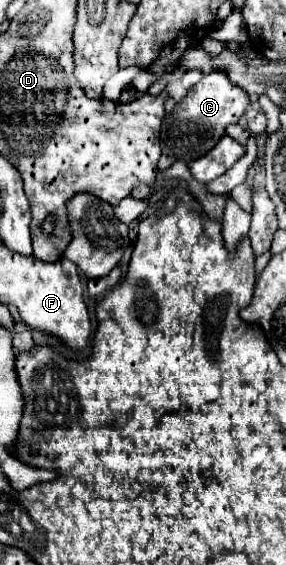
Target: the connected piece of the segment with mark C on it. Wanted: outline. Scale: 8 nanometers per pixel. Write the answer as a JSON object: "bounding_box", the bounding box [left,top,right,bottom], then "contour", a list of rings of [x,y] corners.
{"bounding_box":[157,71,249,171],"contour":[[[213,71],[205,75],[197,85],[187,91],[181,103],[177,103],[169,113],[165,113],[161,123],[161,159],[157,163],[157,169],[165,171],[175,161],[191,163],[209,153],[225,135],[227,125],[241,119],[247,105],[249,95],[239,85],[231,83],[223,71]]]}

